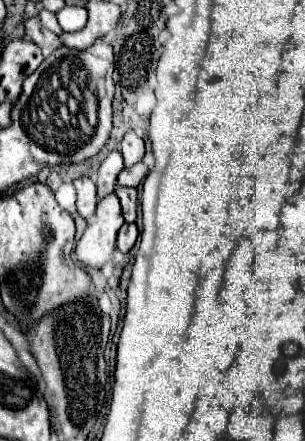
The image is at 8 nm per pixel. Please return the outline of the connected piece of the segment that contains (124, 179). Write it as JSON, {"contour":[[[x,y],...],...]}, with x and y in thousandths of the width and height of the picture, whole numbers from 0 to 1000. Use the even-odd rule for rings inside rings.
{"contour":[[[452,367],[433,381],[407,381],[393,390],[387,417],[400,417],[400,422],[452,422],[472,408],[479,395],[485,395],[485,376],[472,367]]]}

